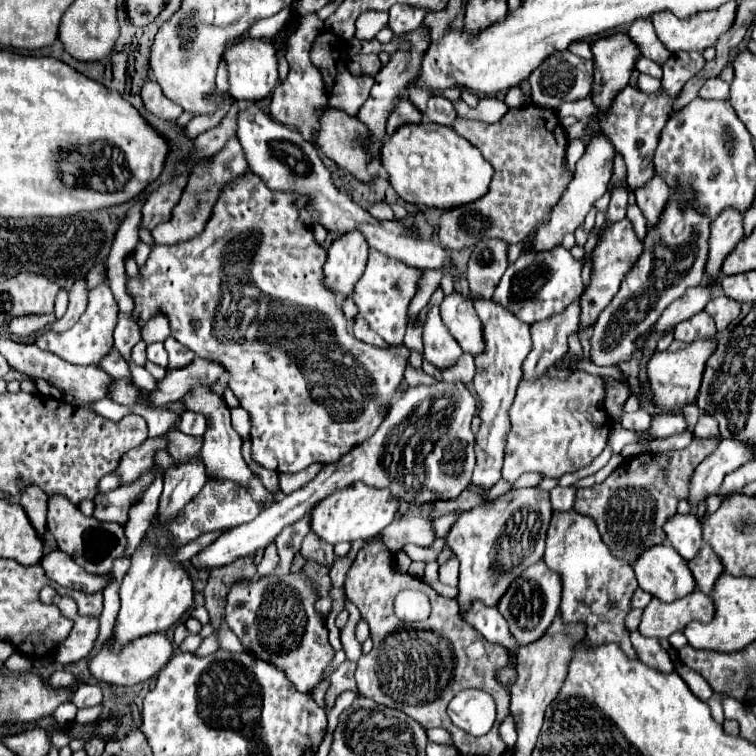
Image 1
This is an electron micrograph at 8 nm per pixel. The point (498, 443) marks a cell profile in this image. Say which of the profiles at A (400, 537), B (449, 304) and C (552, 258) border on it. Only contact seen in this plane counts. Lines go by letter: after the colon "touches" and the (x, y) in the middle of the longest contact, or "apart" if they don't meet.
A: apart
B: touches (481, 329)
C: touches (510, 311)

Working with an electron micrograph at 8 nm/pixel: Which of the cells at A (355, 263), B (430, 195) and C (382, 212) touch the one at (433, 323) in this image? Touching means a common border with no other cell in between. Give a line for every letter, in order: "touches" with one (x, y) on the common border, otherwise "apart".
A: apart
B: apart
C: apart

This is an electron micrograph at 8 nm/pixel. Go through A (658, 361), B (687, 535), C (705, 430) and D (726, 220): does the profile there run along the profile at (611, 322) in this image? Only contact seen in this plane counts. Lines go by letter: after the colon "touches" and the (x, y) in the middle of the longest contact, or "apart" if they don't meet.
A: apart
B: apart
C: apart
D: touches (707, 252)

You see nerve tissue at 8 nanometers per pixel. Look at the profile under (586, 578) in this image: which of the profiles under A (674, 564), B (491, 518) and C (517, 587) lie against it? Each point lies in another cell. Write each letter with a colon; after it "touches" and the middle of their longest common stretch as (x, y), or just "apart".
A: touches (635, 575)
B: touches (545, 536)
C: touches (560, 582)

